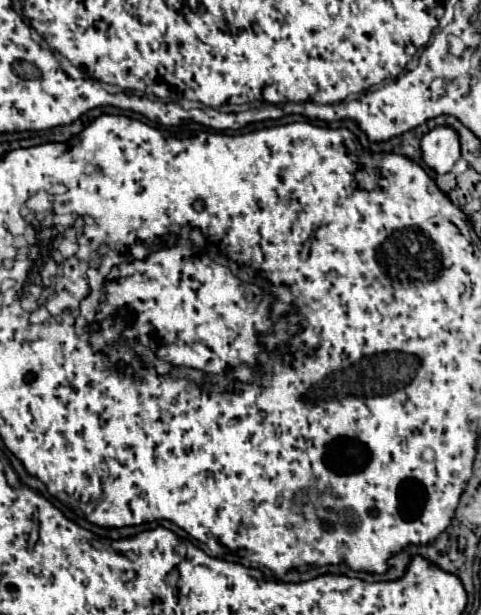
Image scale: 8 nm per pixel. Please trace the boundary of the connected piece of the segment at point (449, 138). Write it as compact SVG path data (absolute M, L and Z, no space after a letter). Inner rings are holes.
M436 126L430 130L422 142L422 160L428 168L432 168L438 174L446 174L452 170L454 162L460 160L460 144L458 144L458 134L452 128L442 128Z

